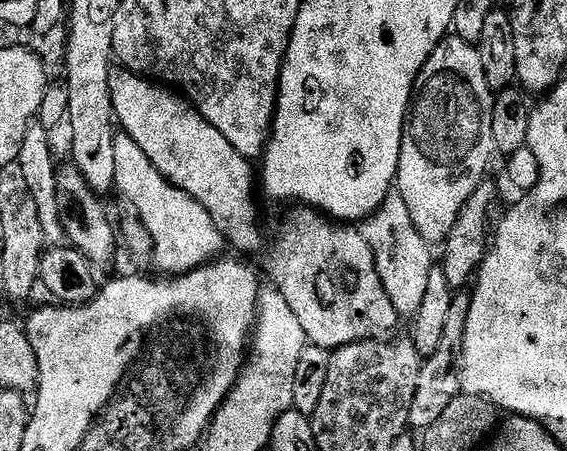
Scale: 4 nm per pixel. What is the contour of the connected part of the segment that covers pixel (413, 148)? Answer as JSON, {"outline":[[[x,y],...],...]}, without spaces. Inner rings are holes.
{"outline":[[[449,34],[440,41],[416,77],[404,126],[395,187],[406,202],[406,210],[410,210],[410,218],[414,218],[418,234],[422,234],[429,245],[443,245],[450,230],[454,230],[454,222],[458,222],[458,214],[462,214],[462,206],[466,206],[470,194],[474,194],[474,190],[478,190],[480,183],[489,175],[488,163],[496,152],[492,125],[493,99],[494,92],[486,82],[477,45],[467,44],[455,34]]]}

